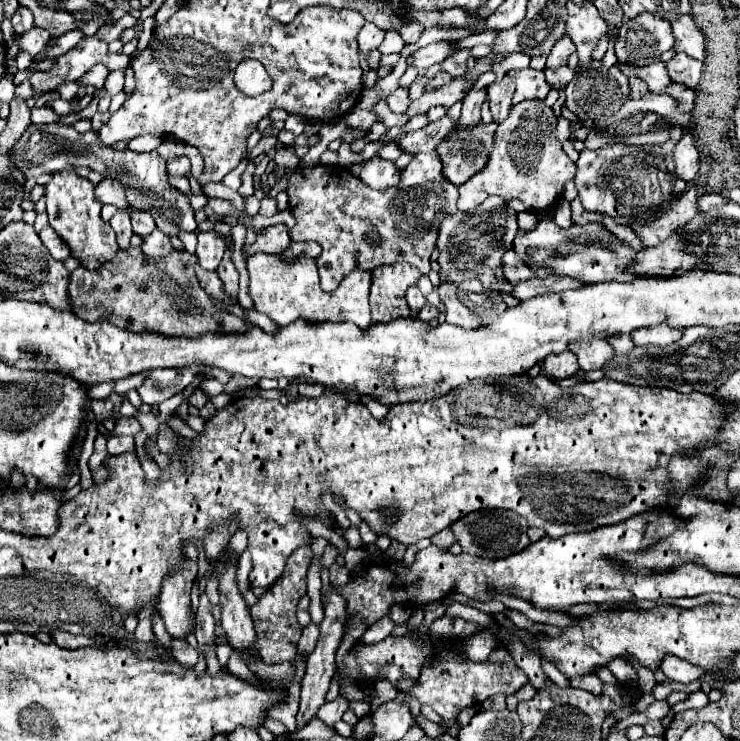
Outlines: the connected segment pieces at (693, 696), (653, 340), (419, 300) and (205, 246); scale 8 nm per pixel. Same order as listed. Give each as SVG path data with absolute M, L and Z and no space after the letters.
M691 692L687 696L687 700L673 704L673 712L681 712L681 710L689 710L689 708L705 708L709 704L709 696L705 692Z
M641 328L641 332L635 332L631 338L637 346L657 346L657 348L663 348L663 346L669 346L669 344L675 344L681 340L681 332L677 332L675 328Z
M417 286L409 288L409 292L407 292L407 304L409 304L409 308L411 308L411 316L417 318L419 310L421 310L423 304L425 304L425 296L419 292Z
M215 230L199 232L199 244L197 244L197 258L199 264L205 270L217 270L223 254L225 254L225 240Z

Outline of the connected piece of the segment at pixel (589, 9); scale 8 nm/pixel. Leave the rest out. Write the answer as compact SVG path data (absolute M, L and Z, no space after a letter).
M569 2L567 8L567 34L573 38L579 54L579 68L577 72L589 68L593 62L593 50L599 40L607 34L609 24L599 16L593 2L585 2L583 6Z

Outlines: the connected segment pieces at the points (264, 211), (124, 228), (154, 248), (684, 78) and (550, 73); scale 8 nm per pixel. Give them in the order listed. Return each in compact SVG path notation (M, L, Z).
M265 196L261 200L259 214L267 216L267 217L271 217L271 216L277 214L278 212L279 211L277 209L277 203L274 198Z
M117 210L117 214L109 220L111 228L115 230L115 234L125 234L127 238L133 236L133 228L131 228L131 220L129 220L129 210Z
M155 230L153 234L149 234L145 240L143 240L143 252L147 256L153 256L153 258L159 258L159 256L167 256L169 252L173 252L173 244L171 244L171 238L161 234L159 230Z
M675 54L667 62L667 72L673 82L683 82L689 88L695 88L699 84L701 72L703 72L703 62L695 60L687 54Z
M567 66L558 68L558 73L553 69L546 68L544 73L547 82L558 91L565 88L575 75L575 71Z

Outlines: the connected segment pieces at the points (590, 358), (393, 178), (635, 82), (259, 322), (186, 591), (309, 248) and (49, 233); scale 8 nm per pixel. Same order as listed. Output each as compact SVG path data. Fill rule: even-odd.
M593 340L593 344L569 344L569 350L579 358L583 370L601 370L615 358L615 350L607 340Z
M379 156L369 160L359 174L359 178L369 186L377 190L387 190L393 188L393 184L401 182L401 170L395 166L395 162L387 162Z
M631 76L629 82L631 82L631 98L643 98L649 92L645 80L641 80L637 76Z
M245 310L245 314L247 314L247 318L249 318L249 322L253 324L253 326L259 326L261 330L265 330L265 332L277 332L277 326L265 316L265 314L261 314L261 312L257 312L257 310Z
M187 560L187 566L181 572L175 572L169 580L165 580L165 588L161 590L159 600L159 614L167 626L167 632L173 638L185 640L187 634L193 634L197 628L195 612L189 606L191 588L195 582L197 564L193 560Z
M291 242L289 248L285 252L281 252L281 260L285 260L287 264L293 264L293 260L297 260L299 256L311 256L317 258L321 254L321 246L317 242Z
M47 226L47 228L43 228L41 232L39 232L39 236L41 236L41 240L43 240L43 244L49 248L49 252L57 258L57 260L67 260L69 256L71 256L71 248L67 246L67 242L51 228L51 226Z

